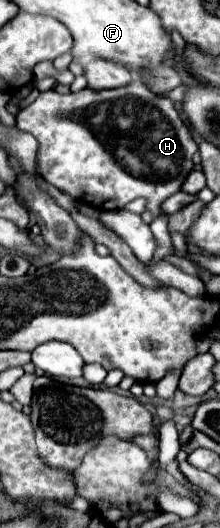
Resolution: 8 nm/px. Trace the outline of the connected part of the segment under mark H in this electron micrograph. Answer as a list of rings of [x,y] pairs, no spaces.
[[[140,79],[128,87],[94,91],[82,89],[78,93],[58,93],[54,89],[44,91],[16,115],[16,127],[30,133],[38,141],[38,173],[56,189],[72,195],[80,203],[88,203],[94,209],[120,209],[132,199],[146,199],[146,209],[152,217],[162,217],[162,203],[182,189],[188,173],[192,171],[192,157],[198,151],[196,139],[190,127],[182,121],[174,103],[166,97],[152,93]]]

